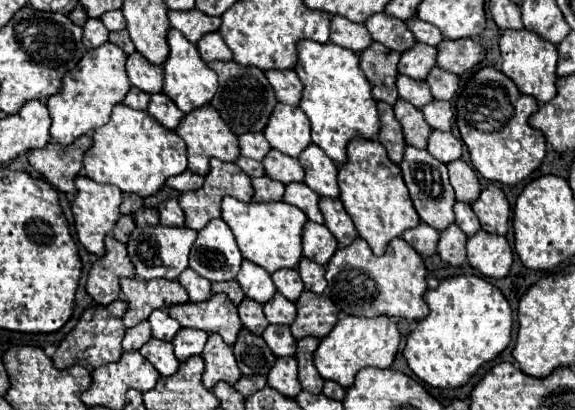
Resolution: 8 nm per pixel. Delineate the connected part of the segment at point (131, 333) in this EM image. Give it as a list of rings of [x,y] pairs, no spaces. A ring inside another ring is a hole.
[[[141,322],[137,324],[137,328],[129,328],[125,338],[123,338],[123,350],[125,352],[133,352],[133,350],[139,350],[145,342],[149,342],[151,338],[151,328],[149,328],[149,322]]]

